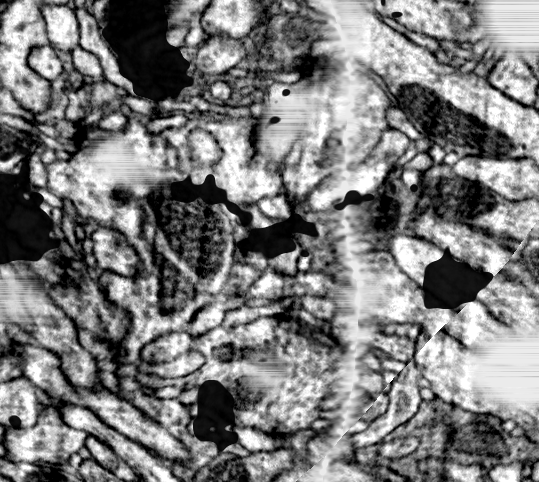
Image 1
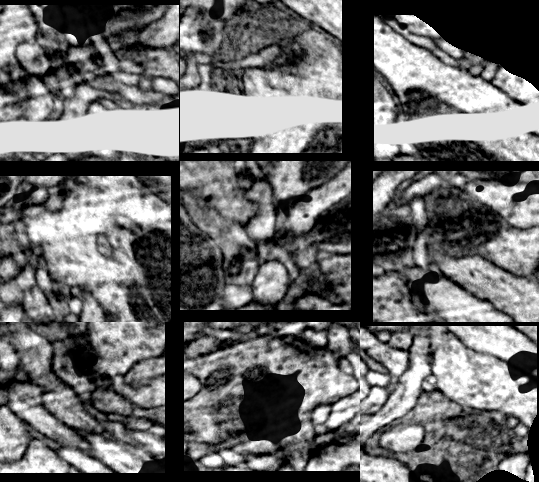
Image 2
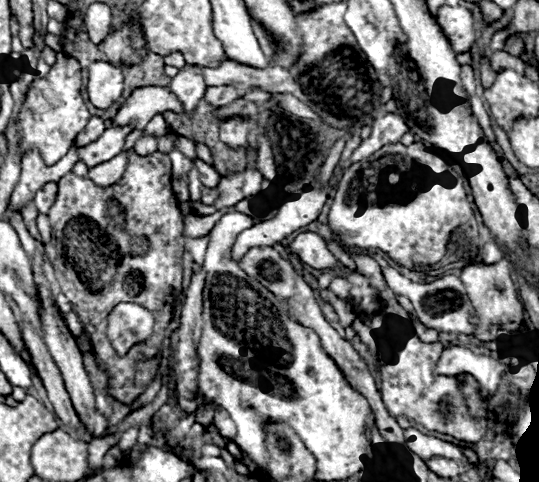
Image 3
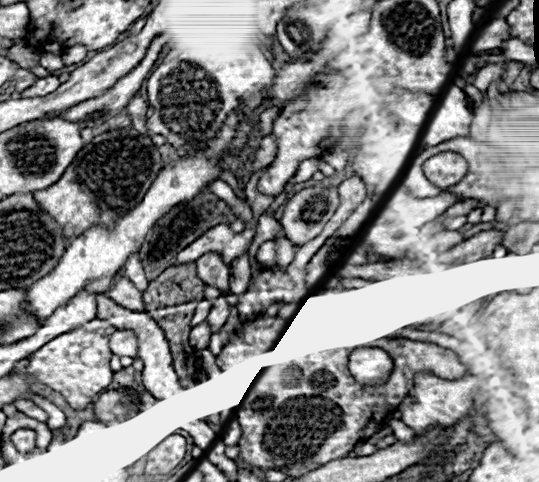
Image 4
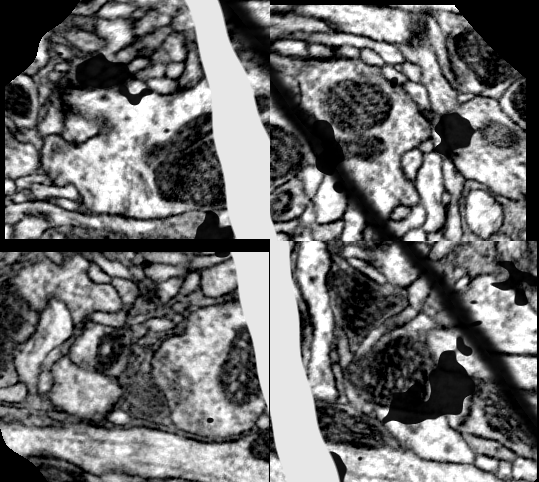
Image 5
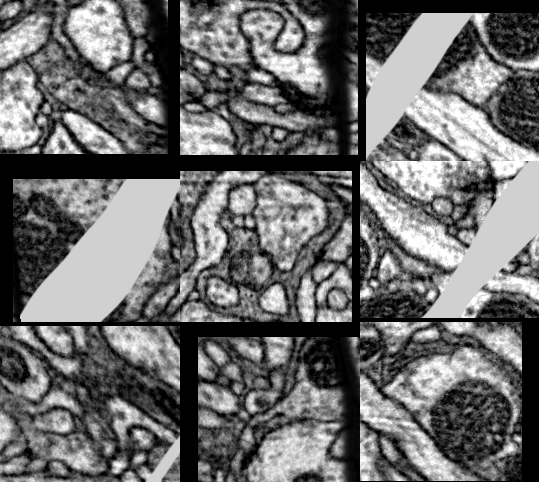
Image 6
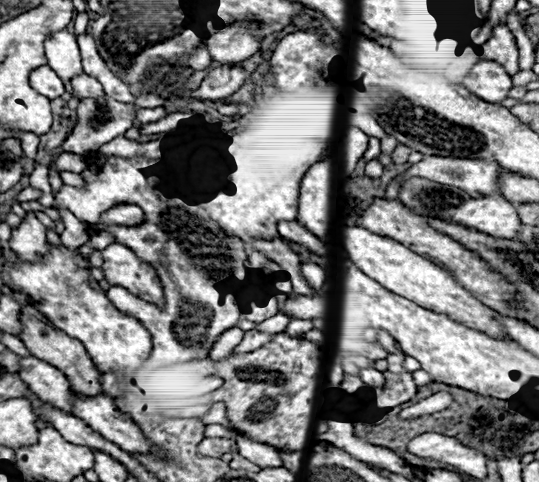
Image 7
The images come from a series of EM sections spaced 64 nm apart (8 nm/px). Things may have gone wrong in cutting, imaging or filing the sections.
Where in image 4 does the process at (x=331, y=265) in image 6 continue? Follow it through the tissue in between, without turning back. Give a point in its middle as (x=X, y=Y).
(x=29, y=408)

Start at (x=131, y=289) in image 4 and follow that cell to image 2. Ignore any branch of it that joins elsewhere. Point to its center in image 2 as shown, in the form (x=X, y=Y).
(x=402, y=341)

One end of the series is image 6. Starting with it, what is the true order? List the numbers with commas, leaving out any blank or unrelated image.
6, 4, 3, 5, 2, 1, 7

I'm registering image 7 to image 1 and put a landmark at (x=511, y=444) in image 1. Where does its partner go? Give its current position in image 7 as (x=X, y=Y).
(x=510, y=425)

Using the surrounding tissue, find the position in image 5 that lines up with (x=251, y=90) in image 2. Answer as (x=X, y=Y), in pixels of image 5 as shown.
(x=174, y=340)

